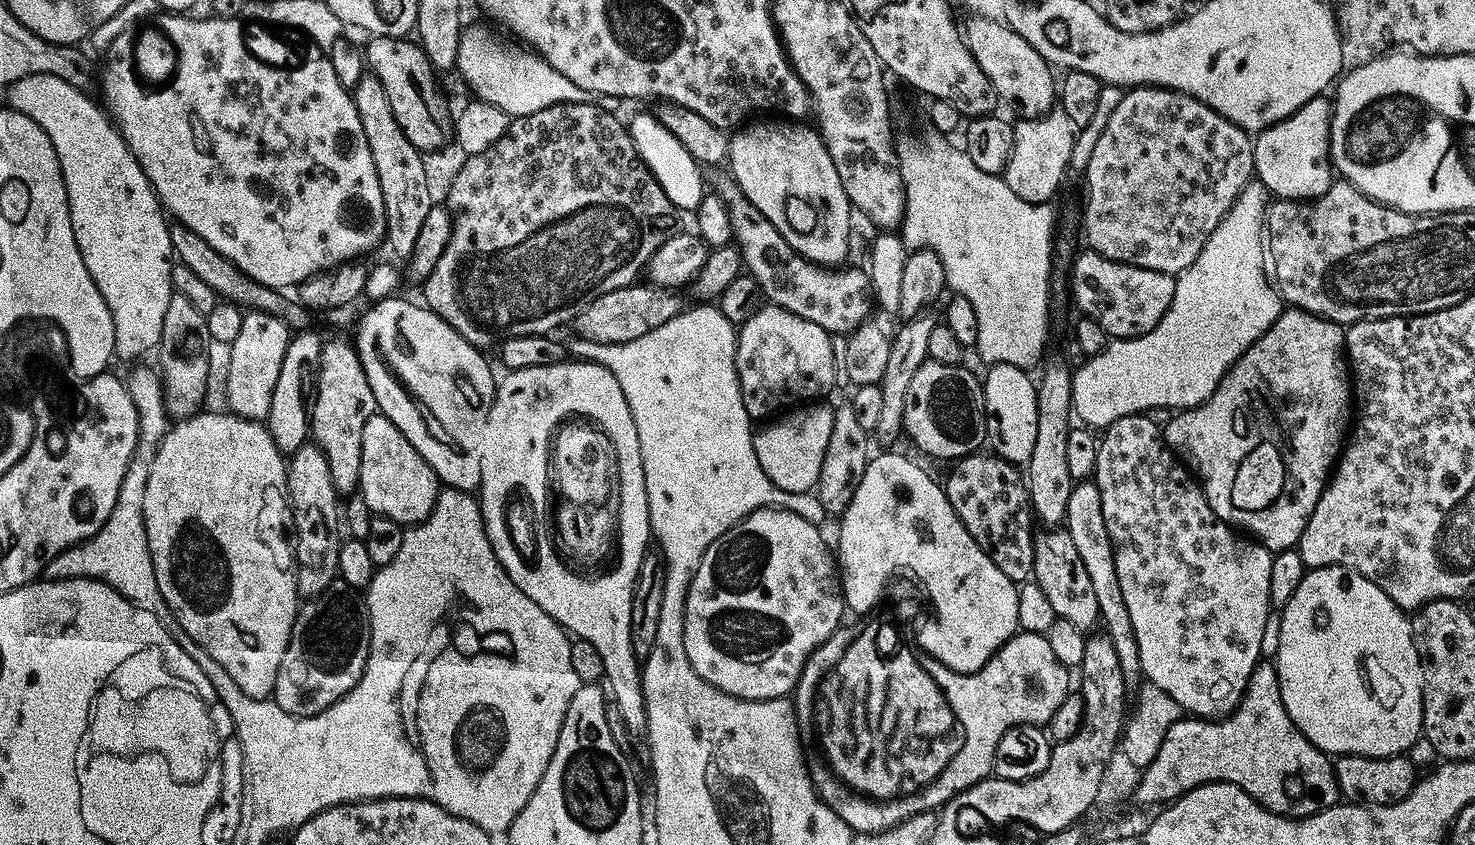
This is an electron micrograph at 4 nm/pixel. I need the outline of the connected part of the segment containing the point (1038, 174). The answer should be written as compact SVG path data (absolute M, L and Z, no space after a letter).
M1049 114L1039 120L1021 119L1019 123L1015 125L1016 151L1012 153L1003 180L1026 202L1032 205L1049 203L1064 180L1068 156L1076 152L1078 130L1074 122L1070 122L1070 118L1063 114Z

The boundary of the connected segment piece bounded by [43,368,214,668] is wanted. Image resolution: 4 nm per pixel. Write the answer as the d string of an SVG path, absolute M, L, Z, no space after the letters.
M140 368L133 372L127 381L131 398L134 400L135 408L139 412L139 445L136 448L135 458L132 459L127 468L126 478L123 479L122 489L119 490L118 502L114 506L114 514L106 522L106 526L93 538L76 548L66 550L58 554L44 568L43 579L51 582L54 580L101 580L103 584L109 584L118 594L122 594L132 604L136 604L142 610L154 614L166 626L166 630L198 662L201 668L204 664L213 664L214 658L206 654L182 630L182 626L174 618L166 598L158 590L158 574L154 574L154 562L150 554L150 542L146 538L146 485L150 478L150 466L160 449L162 441L170 431L170 417L166 410L164 400L164 388L161 375L153 368Z

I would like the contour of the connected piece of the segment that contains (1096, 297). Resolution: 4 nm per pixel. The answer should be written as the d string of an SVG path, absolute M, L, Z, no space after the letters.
M1091 250L1077 255L1070 275L1072 296L1077 306L1087 319L1096 320L1112 340L1133 340L1150 334L1150 330L1157 328L1170 310L1176 293L1177 277L1119 264Z

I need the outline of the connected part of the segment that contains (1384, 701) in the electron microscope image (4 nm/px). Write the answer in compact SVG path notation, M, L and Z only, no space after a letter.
M1313 568L1307 573L1289 604L1282 609L1282 646L1274 663L1282 686L1282 702L1286 706L1286 714L1290 714L1300 733L1318 750L1327 752L1329 757L1358 756L1365 760L1403 757L1424 735L1424 675L1418 646L1414 646L1409 613L1402 611L1381 588L1374 586L1374 582L1352 568Z

